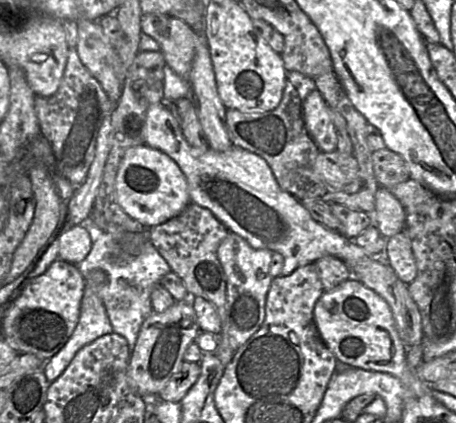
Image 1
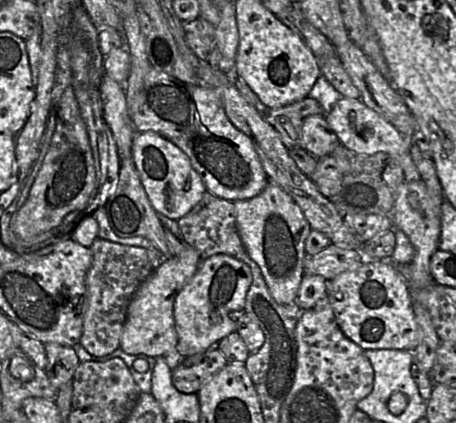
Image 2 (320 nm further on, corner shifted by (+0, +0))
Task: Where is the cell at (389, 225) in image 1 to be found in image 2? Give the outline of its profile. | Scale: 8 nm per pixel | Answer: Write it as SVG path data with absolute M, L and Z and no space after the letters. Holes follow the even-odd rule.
M341 97L333 109L325 115L326 121L346 148L361 155L385 152L396 158L404 171L404 182L420 180L411 158L412 137L400 133L391 123L365 105L361 99Z

